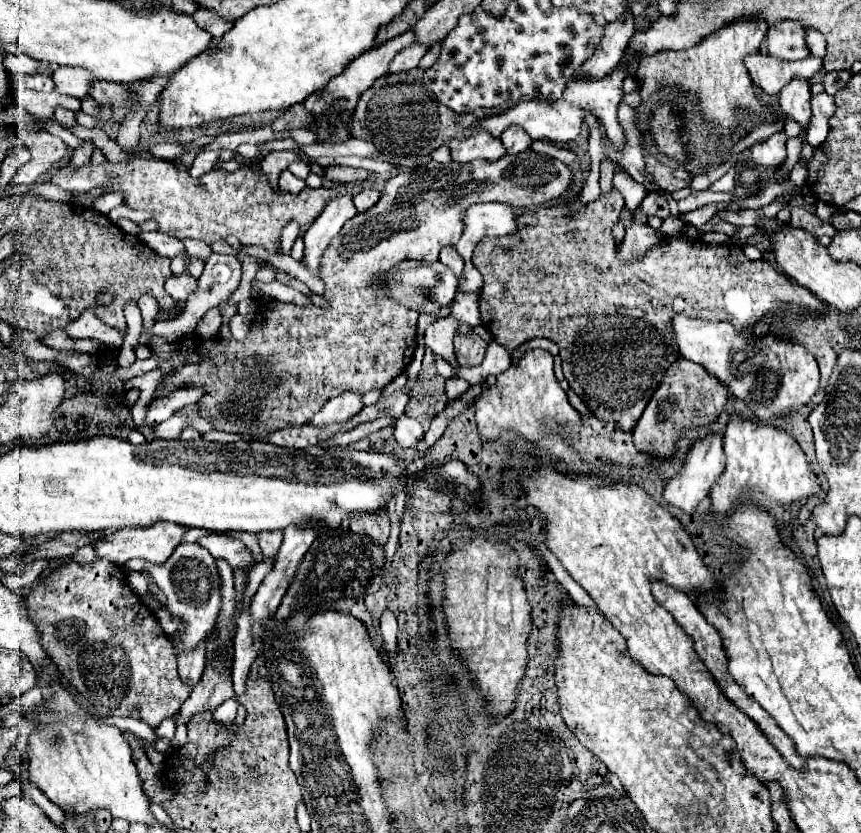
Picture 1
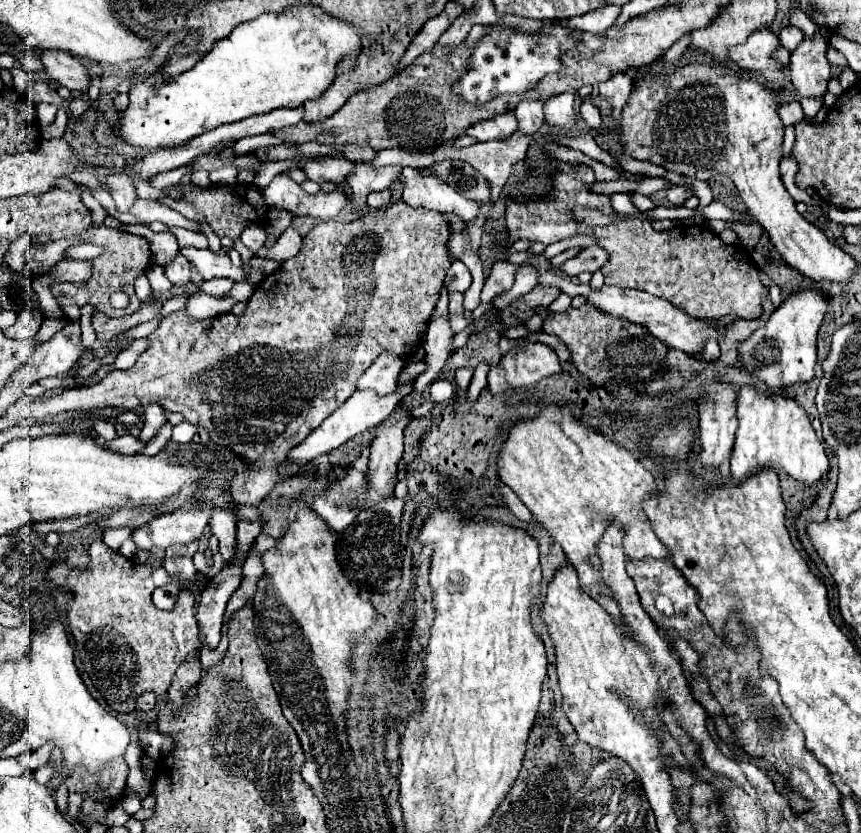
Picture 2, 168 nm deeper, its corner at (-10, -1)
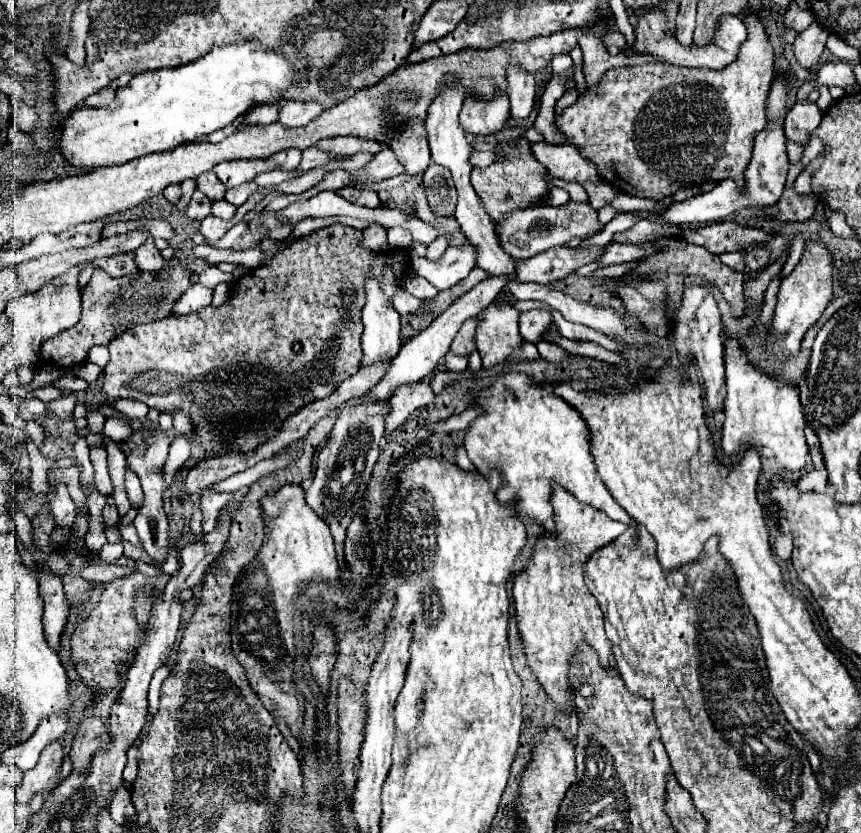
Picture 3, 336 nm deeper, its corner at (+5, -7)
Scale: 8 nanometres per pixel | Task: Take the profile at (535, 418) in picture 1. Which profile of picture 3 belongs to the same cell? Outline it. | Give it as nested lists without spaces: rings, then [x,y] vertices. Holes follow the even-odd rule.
[[[506,302],[490,304],[480,314],[476,348],[482,356],[482,368],[492,368],[520,350],[522,336],[518,332],[518,316],[520,312]]]

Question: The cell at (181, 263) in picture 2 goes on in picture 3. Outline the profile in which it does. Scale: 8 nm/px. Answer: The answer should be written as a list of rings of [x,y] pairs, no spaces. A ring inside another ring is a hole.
[[[146,238],[146,242],[134,254],[136,254],[136,266],[142,272],[160,272],[166,266],[166,260],[154,246],[154,238]]]

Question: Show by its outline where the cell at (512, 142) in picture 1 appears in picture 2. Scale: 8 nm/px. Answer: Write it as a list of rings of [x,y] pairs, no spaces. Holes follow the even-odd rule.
[[[543,100],[519,102],[515,114],[519,118],[519,130],[525,134],[535,134],[543,124]]]

